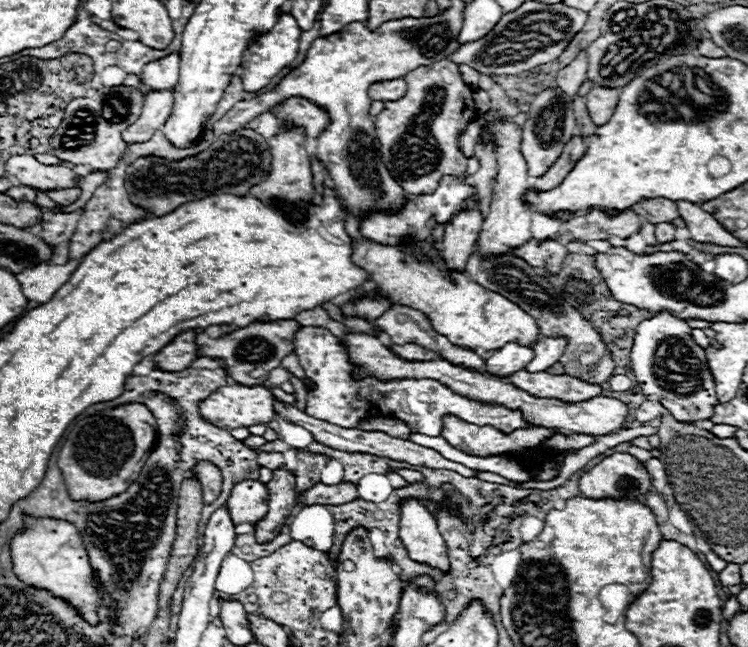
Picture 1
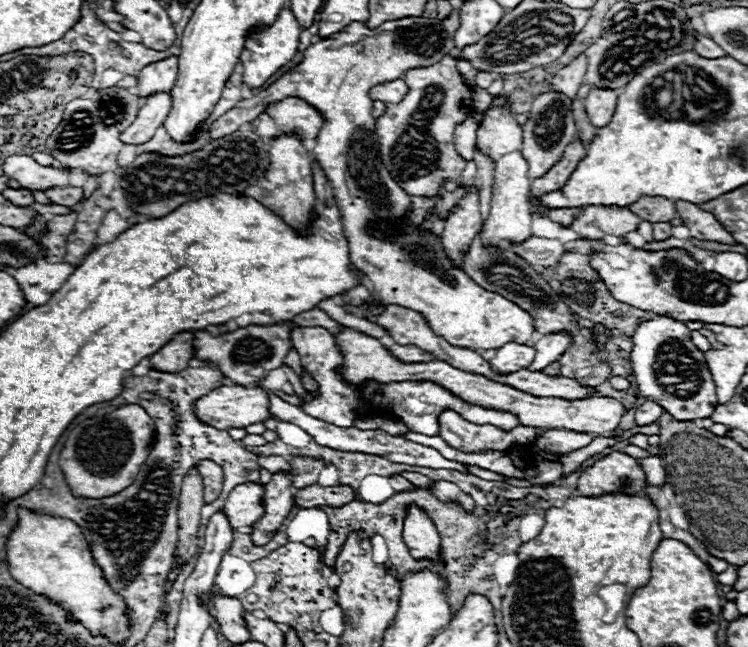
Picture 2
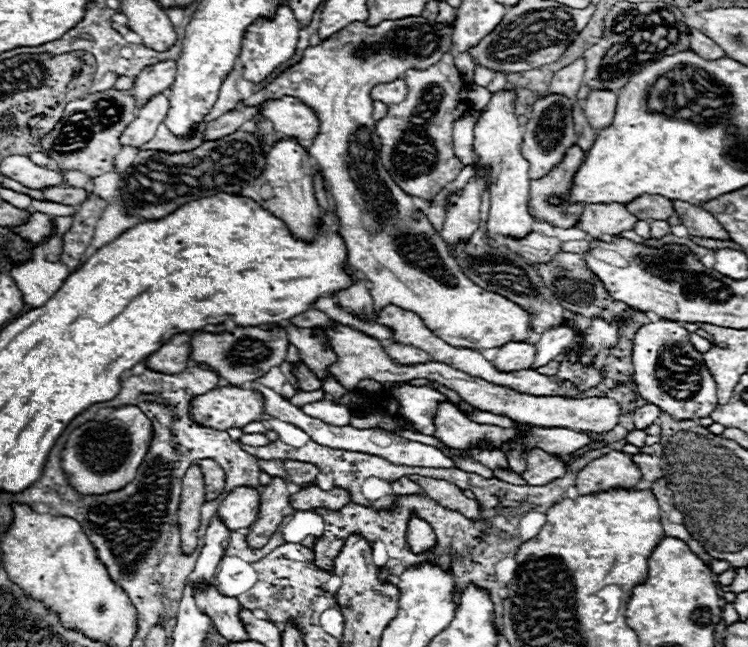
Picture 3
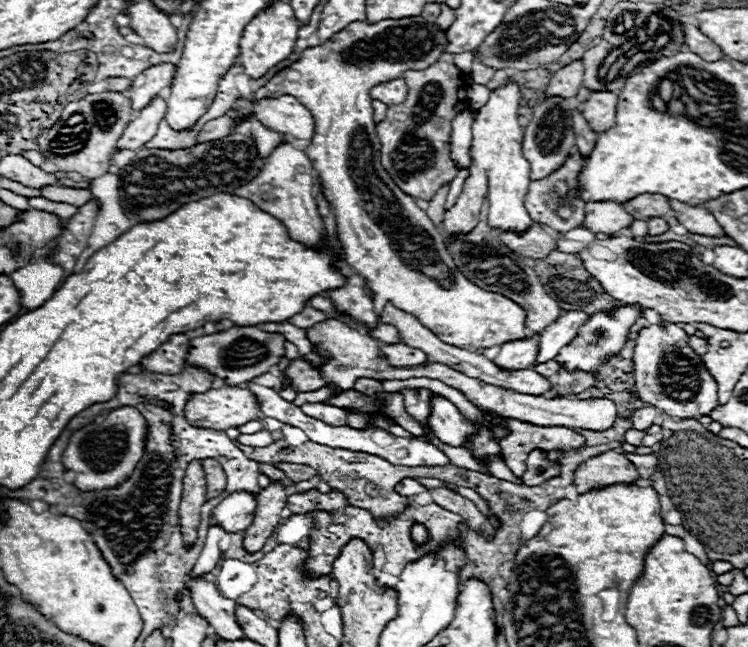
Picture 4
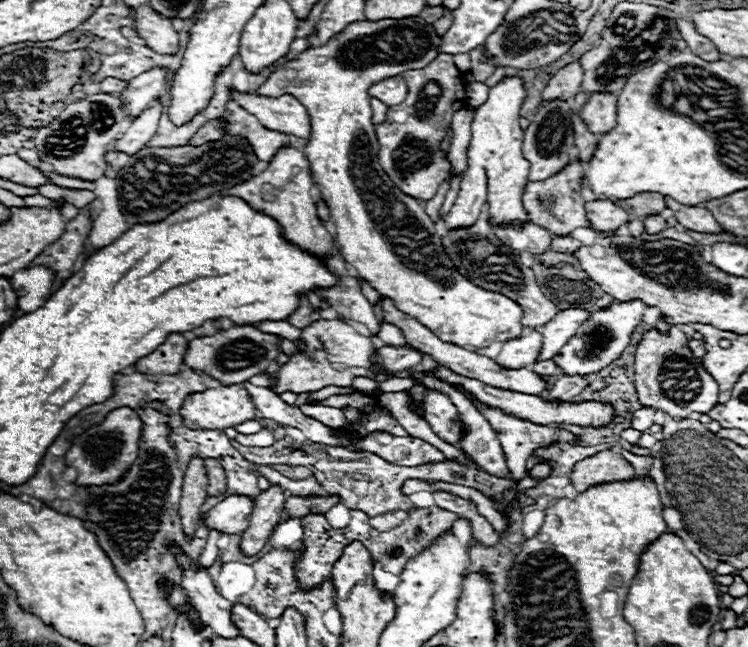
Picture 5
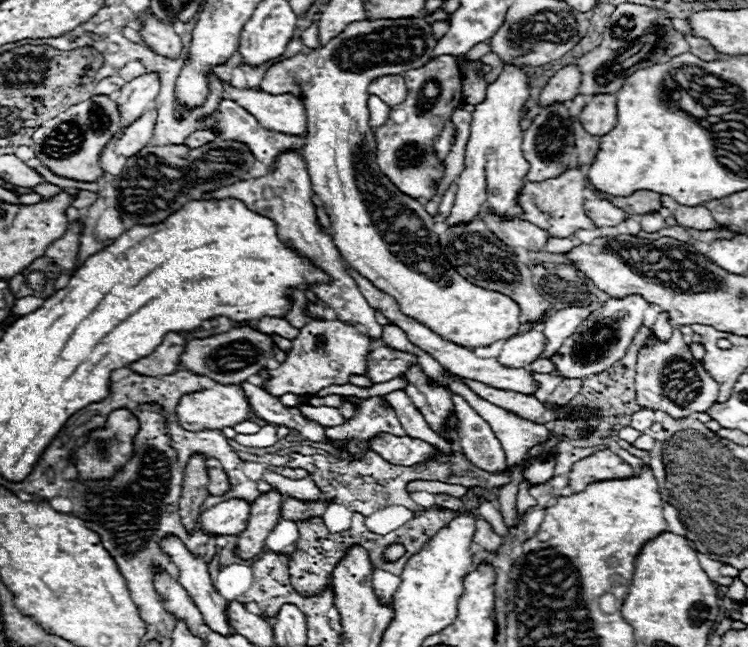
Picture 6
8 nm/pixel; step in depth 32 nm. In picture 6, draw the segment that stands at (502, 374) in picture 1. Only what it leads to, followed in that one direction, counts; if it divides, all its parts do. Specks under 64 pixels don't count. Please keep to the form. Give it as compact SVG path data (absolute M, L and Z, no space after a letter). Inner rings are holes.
M532 328L524 334L508 338L502 346L498 362L502 362L504 366L514 366L514 368L522 366L522 368L526 368L536 358L540 358L542 350L544 350L544 334Z

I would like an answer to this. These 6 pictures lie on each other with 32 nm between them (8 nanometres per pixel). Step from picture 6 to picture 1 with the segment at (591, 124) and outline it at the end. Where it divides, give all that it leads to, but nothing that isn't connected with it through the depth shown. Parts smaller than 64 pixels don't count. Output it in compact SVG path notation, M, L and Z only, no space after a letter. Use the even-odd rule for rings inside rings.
M592 86L592 90L586 94L586 106L590 110L590 118L594 120L594 124L602 126L610 120L618 104L618 98L620 98L620 90L606 86Z

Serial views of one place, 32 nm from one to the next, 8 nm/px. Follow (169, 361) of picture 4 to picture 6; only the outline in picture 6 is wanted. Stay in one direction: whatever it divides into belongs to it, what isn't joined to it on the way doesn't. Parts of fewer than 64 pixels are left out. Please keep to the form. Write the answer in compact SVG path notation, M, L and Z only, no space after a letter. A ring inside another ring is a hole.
M166 334L162 346L154 350L150 356L134 362L132 370L146 376L160 376L160 374L174 374L180 366L180 356L186 350L186 338L180 334Z

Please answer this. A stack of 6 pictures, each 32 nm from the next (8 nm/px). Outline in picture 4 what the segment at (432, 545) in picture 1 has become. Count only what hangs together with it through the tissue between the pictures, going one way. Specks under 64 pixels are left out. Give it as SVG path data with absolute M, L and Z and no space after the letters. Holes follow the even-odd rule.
M414 524L410 528L410 538L412 538L412 542L416 546L424 546L424 544L430 542L430 532L428 532L428 528L424 524Z

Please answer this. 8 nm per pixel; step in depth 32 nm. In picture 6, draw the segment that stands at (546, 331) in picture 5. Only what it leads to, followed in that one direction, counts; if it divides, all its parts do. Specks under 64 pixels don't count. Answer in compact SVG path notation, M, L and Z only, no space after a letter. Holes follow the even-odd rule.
M582 306L582 308L564 308L564 310L556 310L548 322L544 324L542 332L546 336L546 346L544 346L544 352L542 352L542 358L552 358L558 348L564 344L564 340L568 336L572 336L576 332L576 328L588 318L592 310L588 306Z

